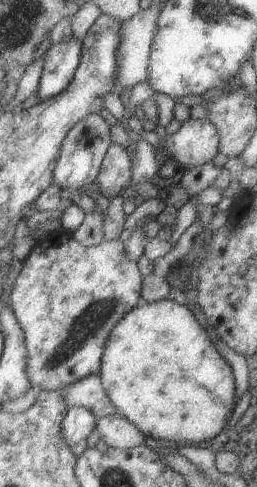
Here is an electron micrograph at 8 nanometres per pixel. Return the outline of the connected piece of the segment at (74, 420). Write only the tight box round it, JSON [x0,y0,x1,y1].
[62,407,98,457]

